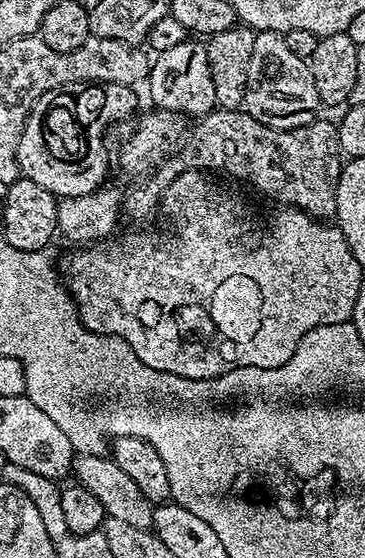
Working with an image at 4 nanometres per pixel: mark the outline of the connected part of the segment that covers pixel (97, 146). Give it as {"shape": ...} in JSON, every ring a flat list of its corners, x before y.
{"shape":[[83,82,44,93,34,104,18,143,21,175,44,186,56,198,82,196,101,189,110,172,106,131,138,108,138,100,130,92,133,91,124,84]]}

